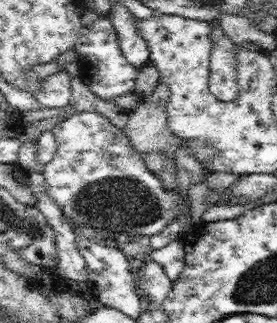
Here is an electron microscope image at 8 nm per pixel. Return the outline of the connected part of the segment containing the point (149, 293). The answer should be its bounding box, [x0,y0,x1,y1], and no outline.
[134,259,173,305]

